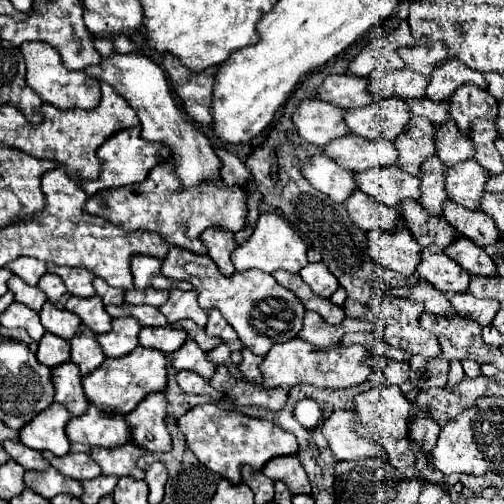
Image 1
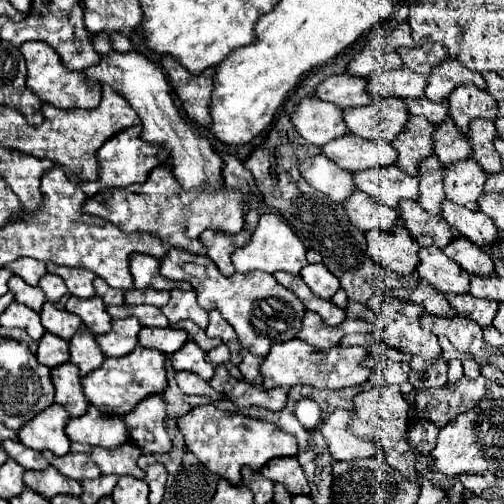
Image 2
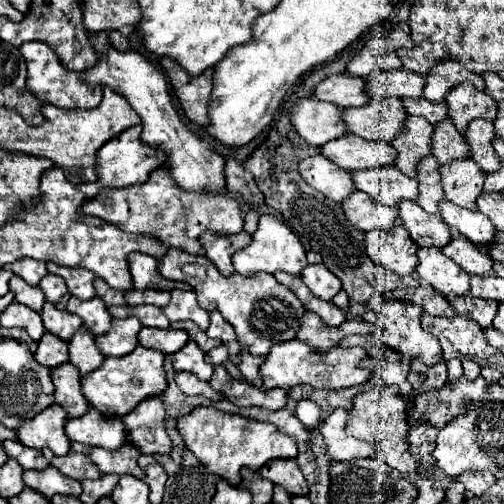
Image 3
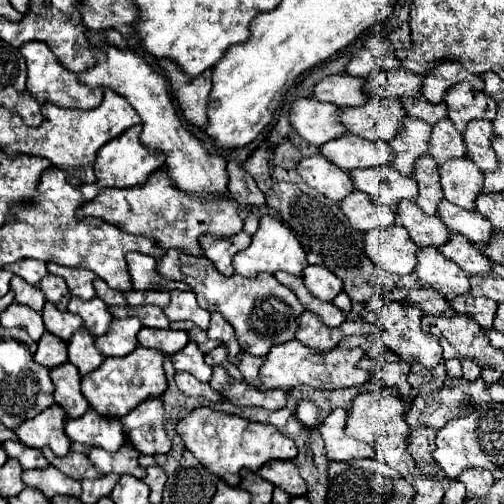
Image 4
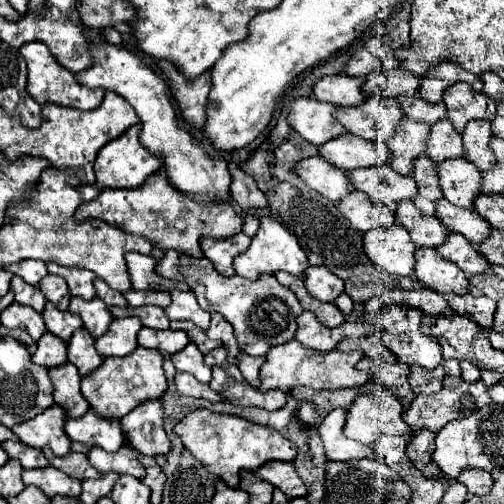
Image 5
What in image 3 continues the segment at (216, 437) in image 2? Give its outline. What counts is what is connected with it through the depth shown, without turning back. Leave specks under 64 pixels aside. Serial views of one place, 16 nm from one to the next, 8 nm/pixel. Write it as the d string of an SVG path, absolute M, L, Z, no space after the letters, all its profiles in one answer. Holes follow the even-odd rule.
M212 406L194 408L188 416L180 418L176 424L184 438L186 448L212 472L224 478L228 484L238 486L240 468L260 470L268 460L274 458L296 458L296 442L276 430L274 424L260 424L238 414L226 414Z

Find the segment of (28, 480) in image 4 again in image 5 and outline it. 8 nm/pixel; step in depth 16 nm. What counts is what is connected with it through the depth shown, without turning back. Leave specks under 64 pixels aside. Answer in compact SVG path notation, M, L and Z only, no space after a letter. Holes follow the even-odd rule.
M52 466L42 470L24 470L22 480L26 486L40 488L48 498L64 492L80 492L80 480L70 478Z

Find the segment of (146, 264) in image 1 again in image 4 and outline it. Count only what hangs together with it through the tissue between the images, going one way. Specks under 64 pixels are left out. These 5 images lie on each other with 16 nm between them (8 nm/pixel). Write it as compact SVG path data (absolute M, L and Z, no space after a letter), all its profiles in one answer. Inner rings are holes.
M130 252L126 256L128 262L128 272L132 286L136 290L188 290L188 284L184 282L174 282L156 272L156 260L152 256L140 254L140 252Z

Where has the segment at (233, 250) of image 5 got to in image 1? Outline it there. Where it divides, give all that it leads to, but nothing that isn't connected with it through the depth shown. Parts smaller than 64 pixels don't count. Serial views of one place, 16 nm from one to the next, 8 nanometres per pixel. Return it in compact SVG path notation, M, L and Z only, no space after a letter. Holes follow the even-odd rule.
M208 228L200 234L200 240L206 244L208 248L208 256L216 262L218 270L224 276L232 276L234 264L230 262L230 250L232 250L232 234L230 232L216 232L214 228Z

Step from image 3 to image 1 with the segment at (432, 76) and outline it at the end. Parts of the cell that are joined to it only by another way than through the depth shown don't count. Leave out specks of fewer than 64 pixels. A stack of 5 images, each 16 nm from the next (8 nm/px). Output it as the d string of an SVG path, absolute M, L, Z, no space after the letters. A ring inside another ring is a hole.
M446 60L432 70L432 76L428 76L426 98L434 102L446 102L448 96L466 82L472 82L482 90L486 88L486 80L480 72L472 72L470 68L460 64L460 60Z

